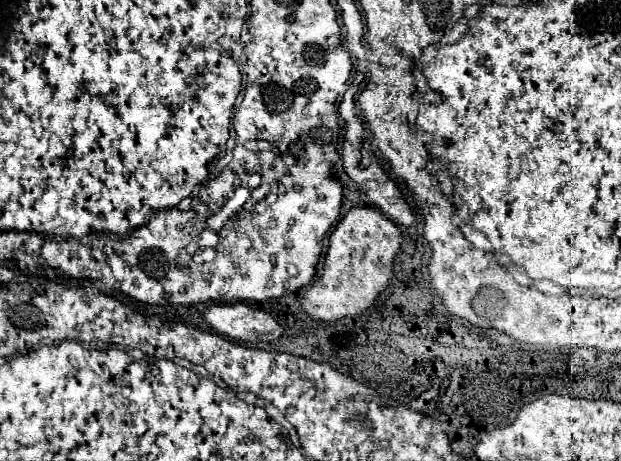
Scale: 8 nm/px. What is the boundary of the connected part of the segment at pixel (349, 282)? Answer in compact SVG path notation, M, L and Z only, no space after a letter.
M350 208L330 234L322 276L300 298L302 310L312 320L340 320L370 308L392 278L392 262L400 248L400 228L374 208Z

